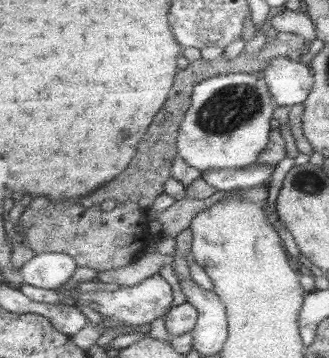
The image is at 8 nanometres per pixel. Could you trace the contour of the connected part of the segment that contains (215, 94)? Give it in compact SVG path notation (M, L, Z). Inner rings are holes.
M231 73L200 82L191 93L191 106L178 134L179 156L201 172L238 169L256 164L270 143L276 103L265 78Z

